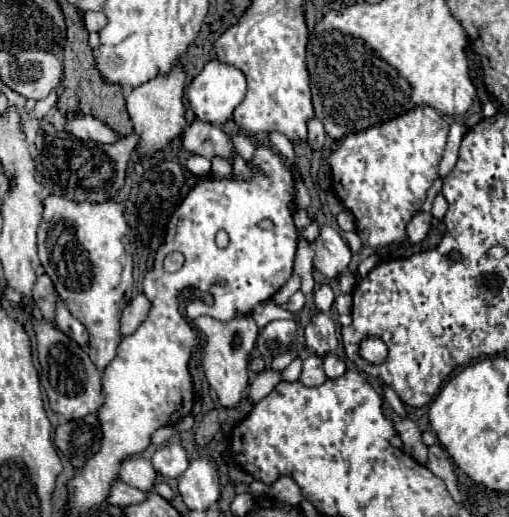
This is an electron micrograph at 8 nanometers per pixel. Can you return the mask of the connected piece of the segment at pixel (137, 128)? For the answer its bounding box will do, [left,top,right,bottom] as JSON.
[126,64,186,160]

